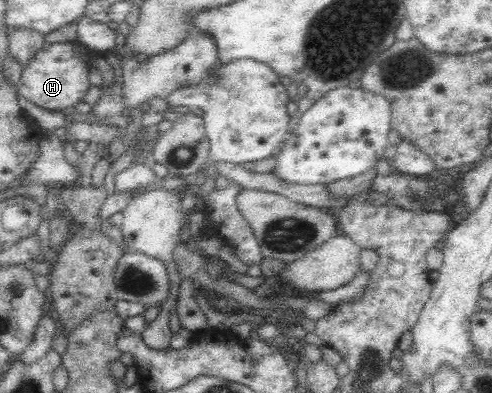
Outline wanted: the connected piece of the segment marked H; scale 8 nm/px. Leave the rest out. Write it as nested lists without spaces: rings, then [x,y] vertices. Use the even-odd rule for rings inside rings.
[[[79,41],[45,43],[24,66],[17,86],[27,101],[48,111],[77,105],[89,90],[89,67],[92,53]]]

